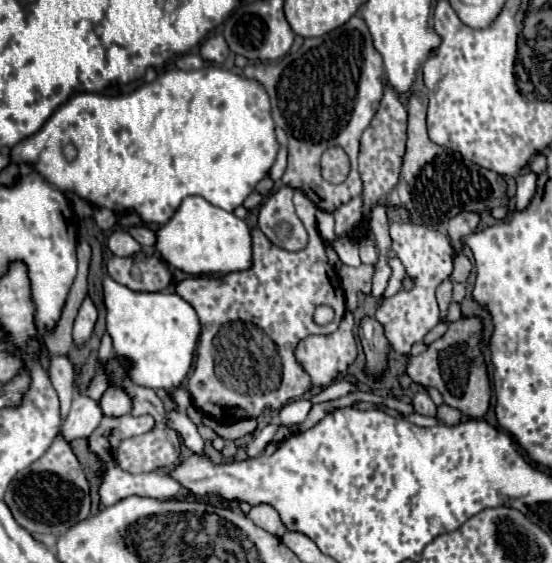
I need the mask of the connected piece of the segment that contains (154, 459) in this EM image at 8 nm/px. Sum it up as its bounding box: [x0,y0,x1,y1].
[117,416,179,474]

